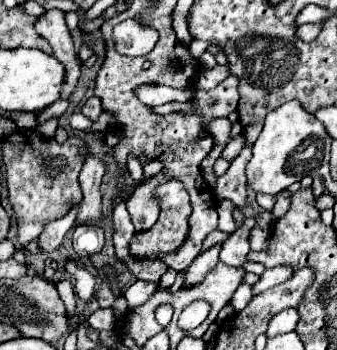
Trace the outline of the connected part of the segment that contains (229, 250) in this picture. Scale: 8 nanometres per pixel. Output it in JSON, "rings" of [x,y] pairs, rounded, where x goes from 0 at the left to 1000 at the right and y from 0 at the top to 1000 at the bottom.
{"rings":[[[727,623],[727,643],[709,649],[674,689],[662,689],[656,711],[656,746],[680,763],[721,763],[733,751],[739,723],[739,660],[760,646],[754,623]]]}

